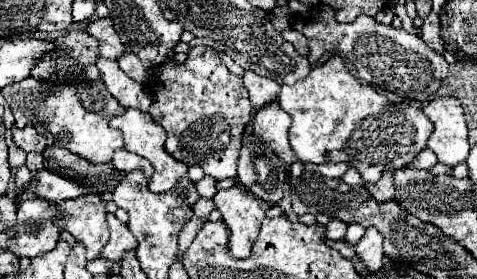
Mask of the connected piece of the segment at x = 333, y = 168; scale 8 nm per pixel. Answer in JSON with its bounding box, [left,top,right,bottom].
[305,164,349,178]

